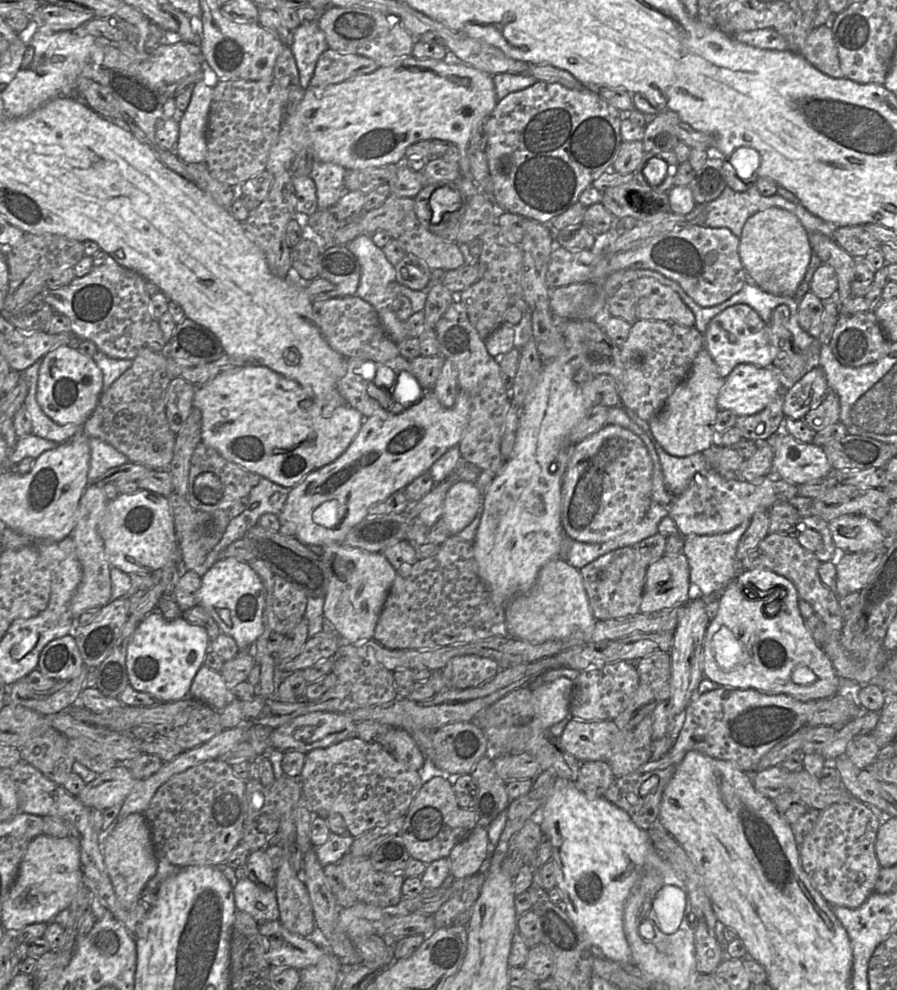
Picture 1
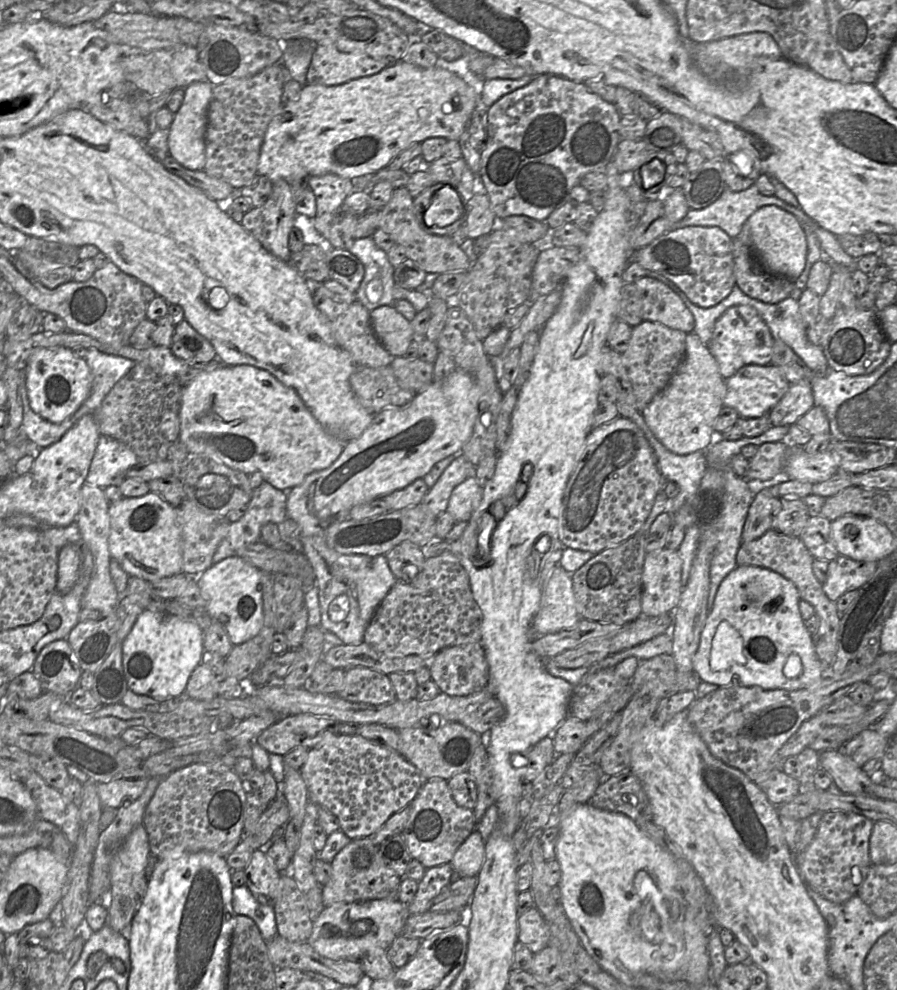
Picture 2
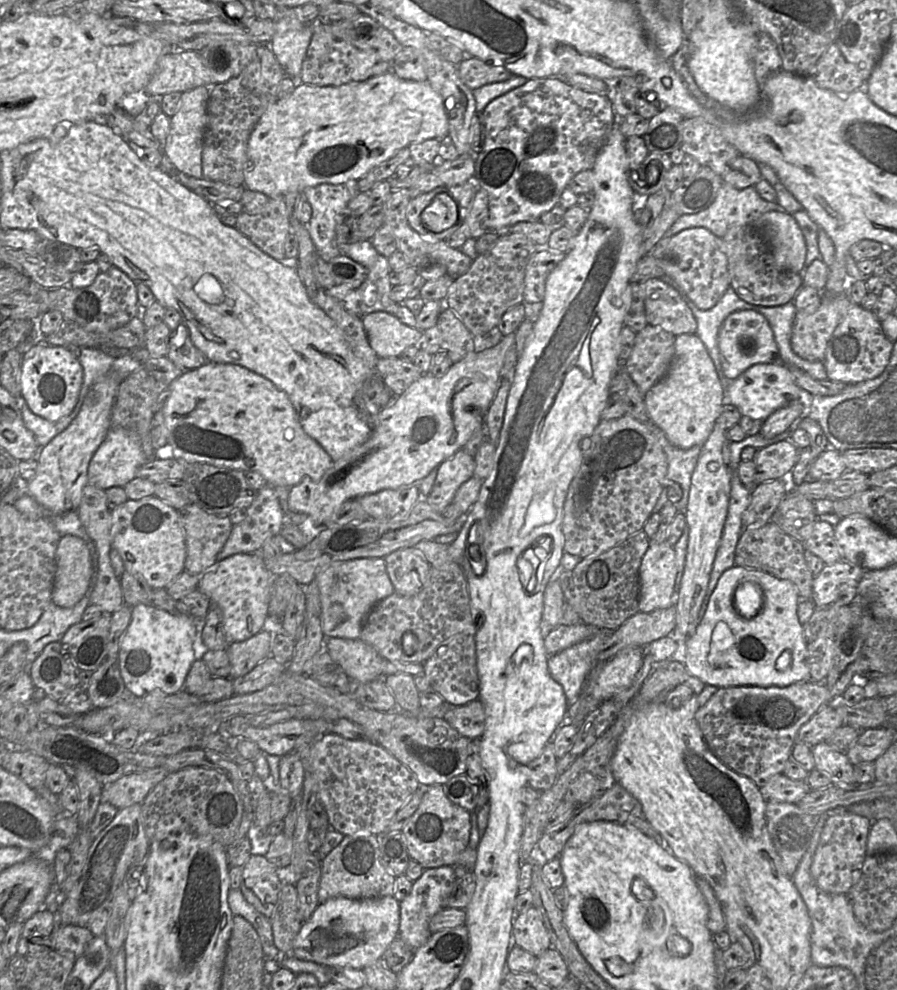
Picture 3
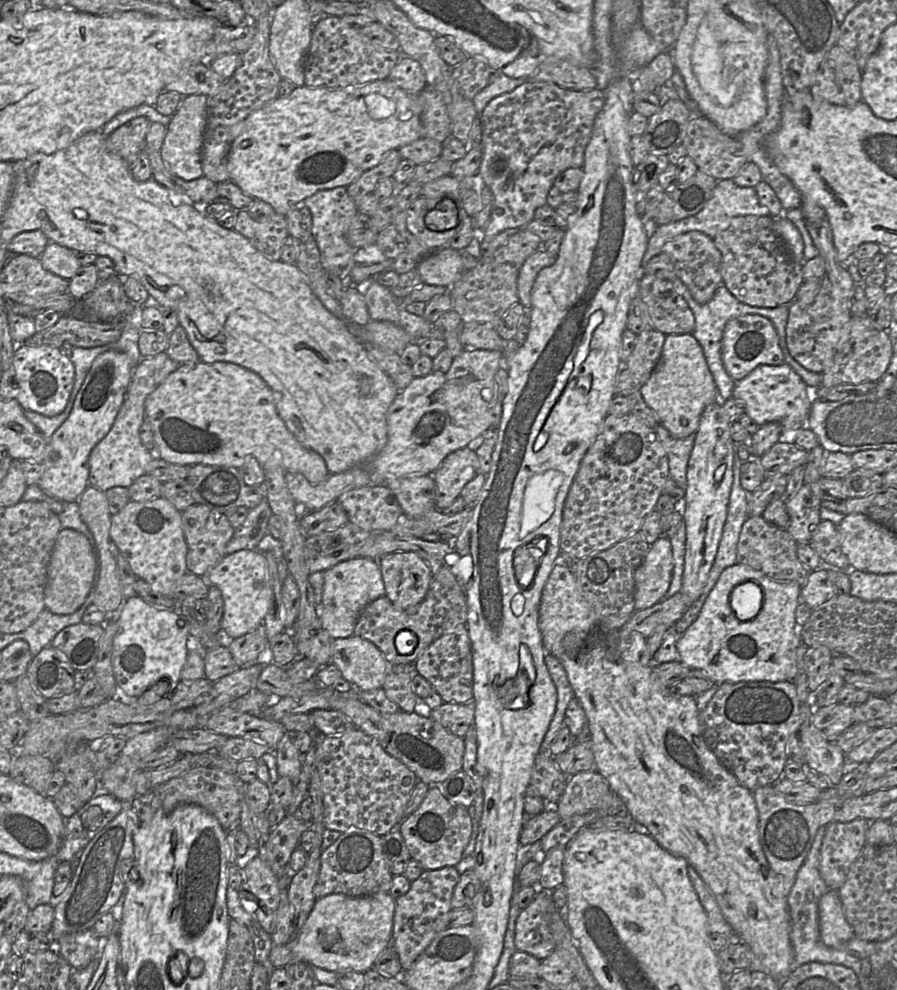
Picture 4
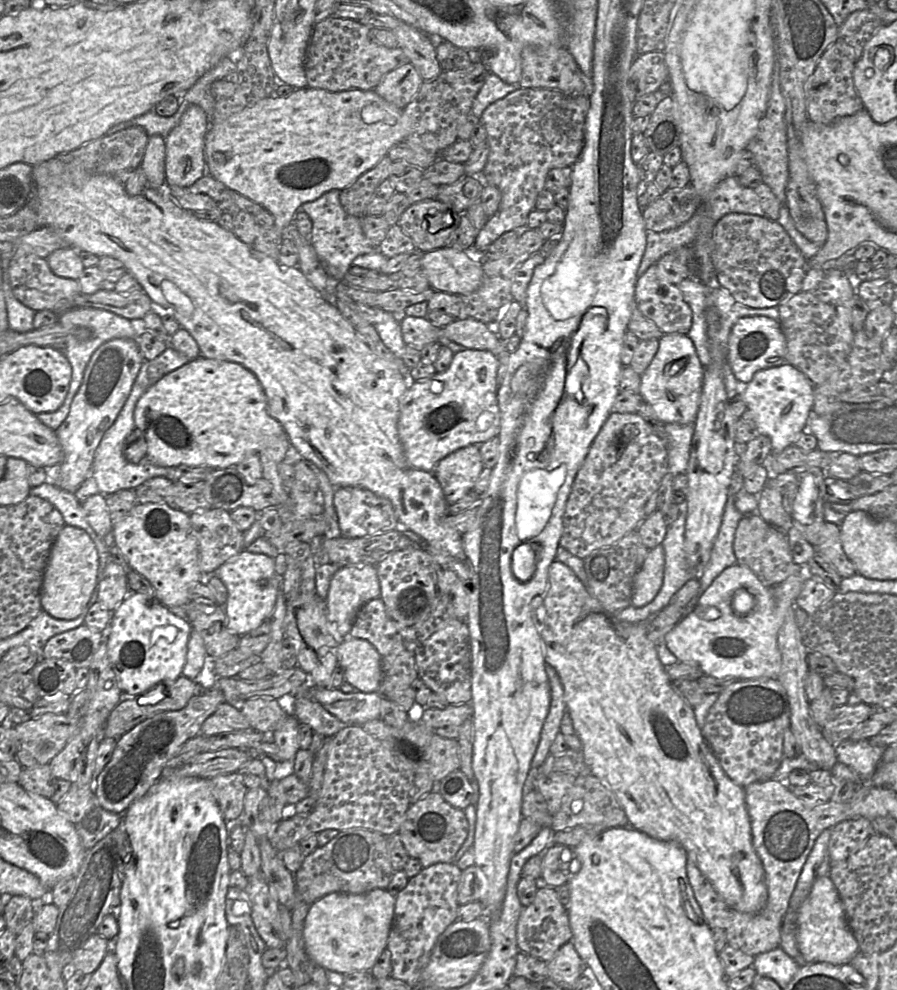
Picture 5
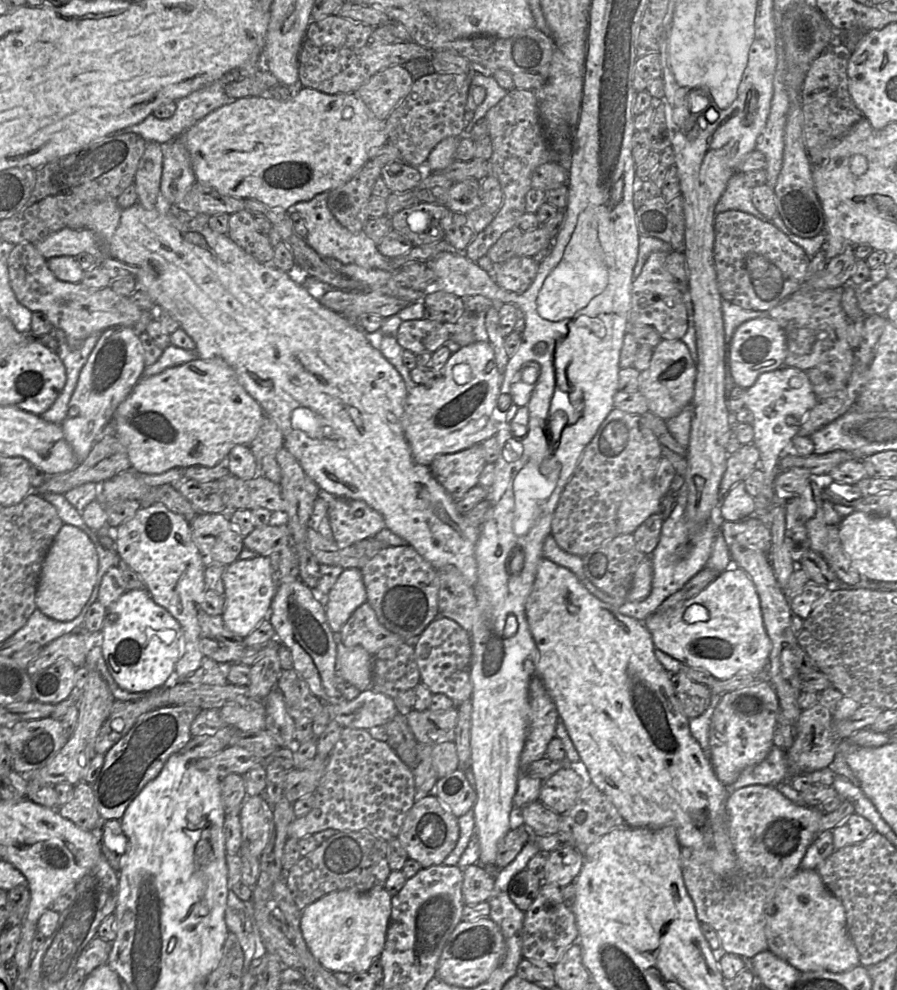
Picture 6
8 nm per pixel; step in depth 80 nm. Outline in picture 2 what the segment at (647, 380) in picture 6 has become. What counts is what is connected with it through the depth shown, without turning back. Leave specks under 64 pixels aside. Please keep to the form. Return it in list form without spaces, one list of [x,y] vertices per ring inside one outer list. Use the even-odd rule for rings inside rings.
[[[695,333],[687,334],[685,343],[686,348],[683,360],[679,365],[677,371],[672,376],[670,382],[662,391],[660,391],[658,394],[655,395],[652,401],[641,412],[646,424],[648,425],[651,432],[655,435],[655,437],[665,446],[665,448],[667,448],[672,453],[678,455],[687,455],[696,451],[706,451],[708,447],[712,444],[712,442],[716,439],[715,438],[716,434],[722,434],[722,433],[715,433],[713,429],[715,420],[718,414],[720,413],[721,409],[724,407],[724,398],[727,392],[725,385],[726,380],[724,380],[723,377],[721,376],[718,364],[713,355],[710,353],[707,345],[705,345]]]

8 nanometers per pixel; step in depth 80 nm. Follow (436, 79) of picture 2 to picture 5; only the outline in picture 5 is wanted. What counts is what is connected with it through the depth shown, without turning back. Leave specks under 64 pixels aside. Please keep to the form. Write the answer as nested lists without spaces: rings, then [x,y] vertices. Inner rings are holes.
[[[306,86],[295,89],[288,96],[267,97],[237,113],[232,114],[221,122],[210,123],[204,141],[206,173],[223,183],[229,189],[234,190],[260,204],[273,215],[273,225],[279,230],[283,230],[284,227],[293,221],[295,214],[299,211],[300,205],[305,202],[313,201],[323,193],[332,189],[342,190],[348,187],[354,183],[360,175],[375,166],[384,156],[386,156],[393,145],[406,139],[406,136],[410,132],[410,118],[403,113],[403,109],[404,108],[382,98],[374,91],[374,89],[328,91],[325,89]]]

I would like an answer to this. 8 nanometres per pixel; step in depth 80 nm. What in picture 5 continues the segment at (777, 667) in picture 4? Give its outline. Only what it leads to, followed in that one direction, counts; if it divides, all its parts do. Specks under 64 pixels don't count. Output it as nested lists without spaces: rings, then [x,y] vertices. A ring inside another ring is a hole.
[[[734,564],[725,568],[700,595],[695,609],[683,617],[664,637],[667,648],[682,662],[699,668],[705,675],[716,678],[733,676],[738,680],[777,679],[782,658],[777,644],[778,631],[790,607],[796,602],[804,582],[812,575],[791,575],[773,586],[765,585],[747,566]],[[739,588],[745,588],[754,597],[753,609],[746,615],[737,614],[732,608],[732,598]]]

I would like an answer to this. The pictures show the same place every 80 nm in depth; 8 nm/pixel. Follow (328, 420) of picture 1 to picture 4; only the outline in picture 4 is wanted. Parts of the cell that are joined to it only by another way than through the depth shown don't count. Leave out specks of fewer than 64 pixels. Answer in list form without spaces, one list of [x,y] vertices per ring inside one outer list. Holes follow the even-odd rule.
[[[236,363],[181,364],[146,398],[145,419],[153,432],[157,455],[170,463],[240,468],[248,458],[254,457],[262,468],[282,466],[285,472],[302,474],[314,485],[325,481],[330,474],[324,458],[302,445],[279,416],[278,393],[257,373]]]

